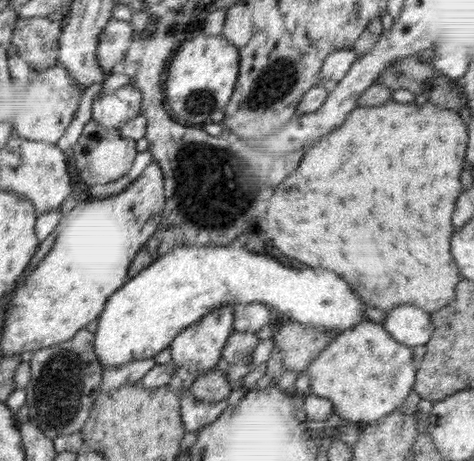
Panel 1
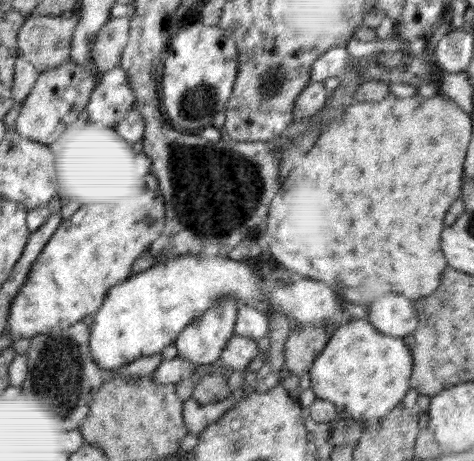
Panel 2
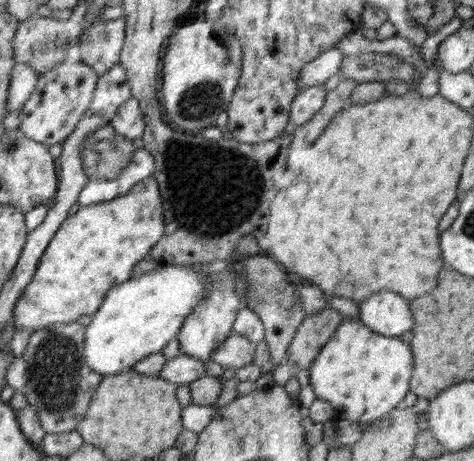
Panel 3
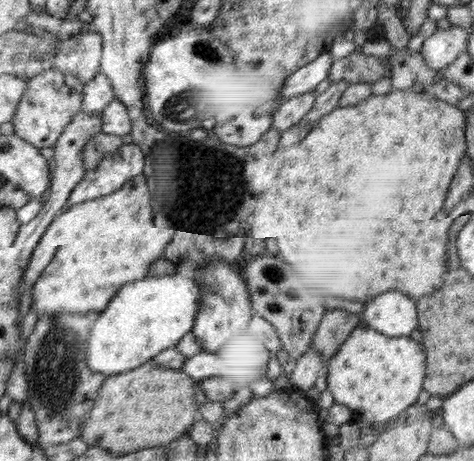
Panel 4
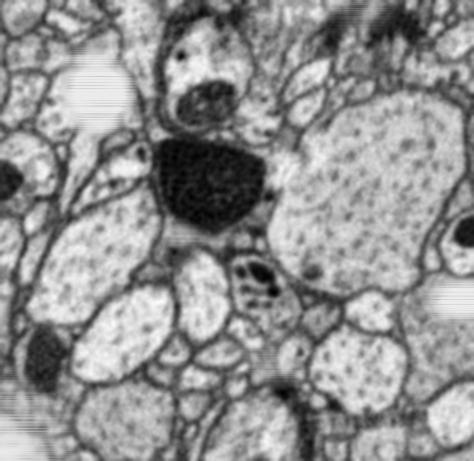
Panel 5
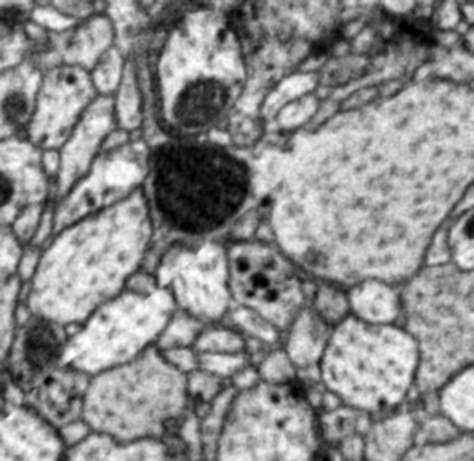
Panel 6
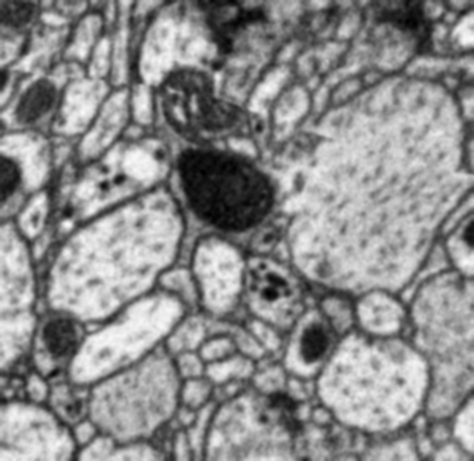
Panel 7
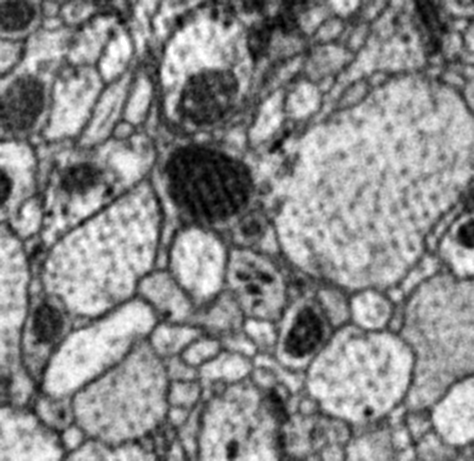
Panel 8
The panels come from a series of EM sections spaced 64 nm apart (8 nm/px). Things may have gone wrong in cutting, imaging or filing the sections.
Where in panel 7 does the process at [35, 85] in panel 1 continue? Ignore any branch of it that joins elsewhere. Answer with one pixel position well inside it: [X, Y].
[88, 88]

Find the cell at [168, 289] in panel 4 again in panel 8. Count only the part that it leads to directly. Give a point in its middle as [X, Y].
[87, 352]

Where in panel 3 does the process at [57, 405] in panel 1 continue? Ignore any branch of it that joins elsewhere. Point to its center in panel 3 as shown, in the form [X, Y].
[60, 387]

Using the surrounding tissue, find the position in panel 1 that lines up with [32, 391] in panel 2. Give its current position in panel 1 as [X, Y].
[34, 397]

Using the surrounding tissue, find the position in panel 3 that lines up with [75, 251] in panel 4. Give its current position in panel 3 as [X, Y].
[60, 262]

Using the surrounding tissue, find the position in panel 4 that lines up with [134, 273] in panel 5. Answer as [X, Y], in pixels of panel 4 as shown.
[148, 269]

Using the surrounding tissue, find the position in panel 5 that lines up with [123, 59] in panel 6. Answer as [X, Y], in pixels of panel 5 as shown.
[129, 67]

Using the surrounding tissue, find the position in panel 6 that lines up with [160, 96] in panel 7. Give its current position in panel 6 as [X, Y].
[152, 96]

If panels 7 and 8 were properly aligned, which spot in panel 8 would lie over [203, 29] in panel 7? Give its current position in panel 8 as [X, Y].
[234, 34]

